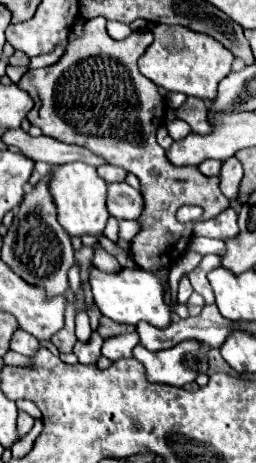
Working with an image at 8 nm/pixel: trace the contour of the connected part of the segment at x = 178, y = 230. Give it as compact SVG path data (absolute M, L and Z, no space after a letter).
M102 16L92 18L84 24L84 34L68 44L58 64L28 70L18 86L30 96L32 88L36 88L40 106L34 106L28 118L44 136L84 146L138 176L146 208L138 218L142 230L130 242L130 252L140 270L158 272L170 268L190 244L194 224L178 222L176 210L184 204L196 204L204 210L202 220L210 220L224 212L230 200L220 192L218 178L206 178L196 166L176 168L168 164L164 150L156 142L156 130L166 120L168 104L158 86L138 70L138 58L150 44L152 32L132 32L126 40L112 40L106 32L106 20Z

